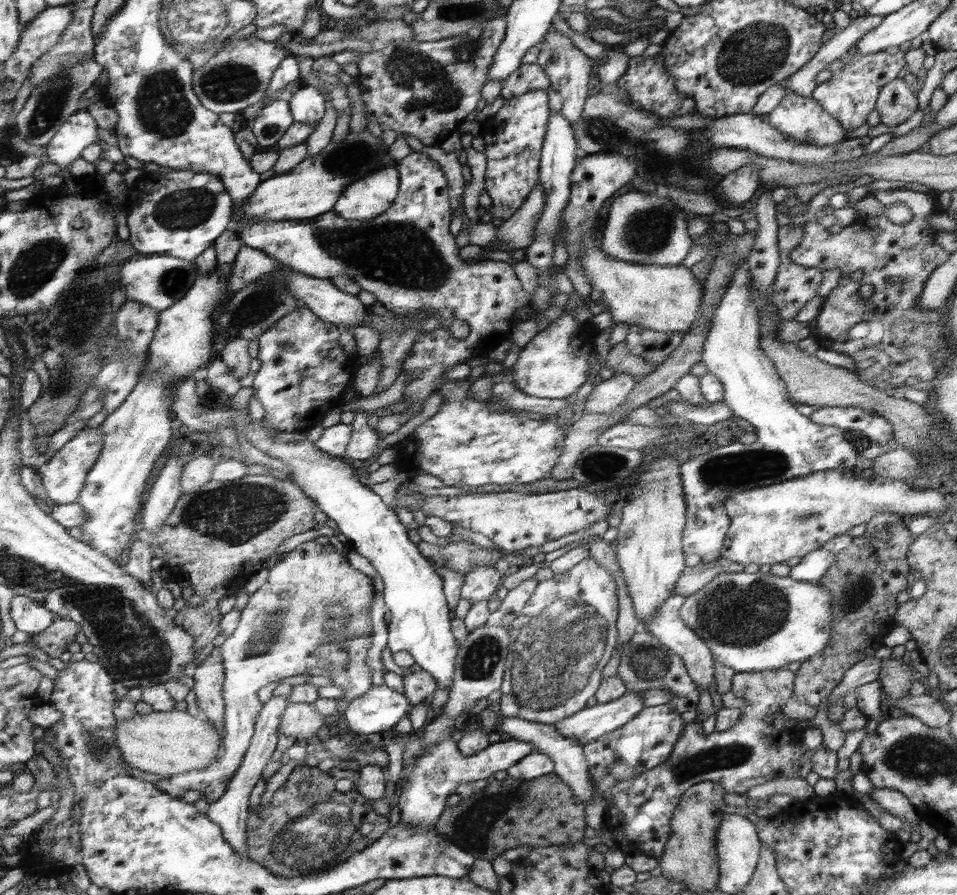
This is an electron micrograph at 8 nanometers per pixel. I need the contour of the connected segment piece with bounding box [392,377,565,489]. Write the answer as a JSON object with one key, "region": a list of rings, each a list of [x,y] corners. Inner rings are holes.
{"region":[[[473,378],[447,380],[439,389],[443,400],[440,410],[418,426],[403,441],[404,446],[394,446],[398,458],[392,464],[398,472],[410,470],[431,474],[446,486],[477,488],[489,484],[530,484],[548,479],[553,466],[563,451],[565,431],[554,422],[534,420],[529,417],[496,411],[486,401],[469,397]]]}

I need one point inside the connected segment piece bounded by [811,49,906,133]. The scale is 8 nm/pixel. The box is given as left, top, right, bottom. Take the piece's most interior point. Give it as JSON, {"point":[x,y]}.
{"point":[850,95]}

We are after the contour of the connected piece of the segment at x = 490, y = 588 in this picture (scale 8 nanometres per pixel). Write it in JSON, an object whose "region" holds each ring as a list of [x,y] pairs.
{"region":[[[483,564],[465,572],[465,579],[460,587],[461,598],[472,603],[488,601],[494,597],[502,580],[502,575],[494,567],[494,564]]]}

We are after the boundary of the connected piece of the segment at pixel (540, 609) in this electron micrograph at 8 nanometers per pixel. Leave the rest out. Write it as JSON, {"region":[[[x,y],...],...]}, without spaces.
{"region":[[[590,556],[565,573],[539,582],[522,612],[509,625],[510,644],[501,686],[502,715],[554,726],[586,708],[602,683],[604,666],[614,655],[618,613],[617,581]]]}

